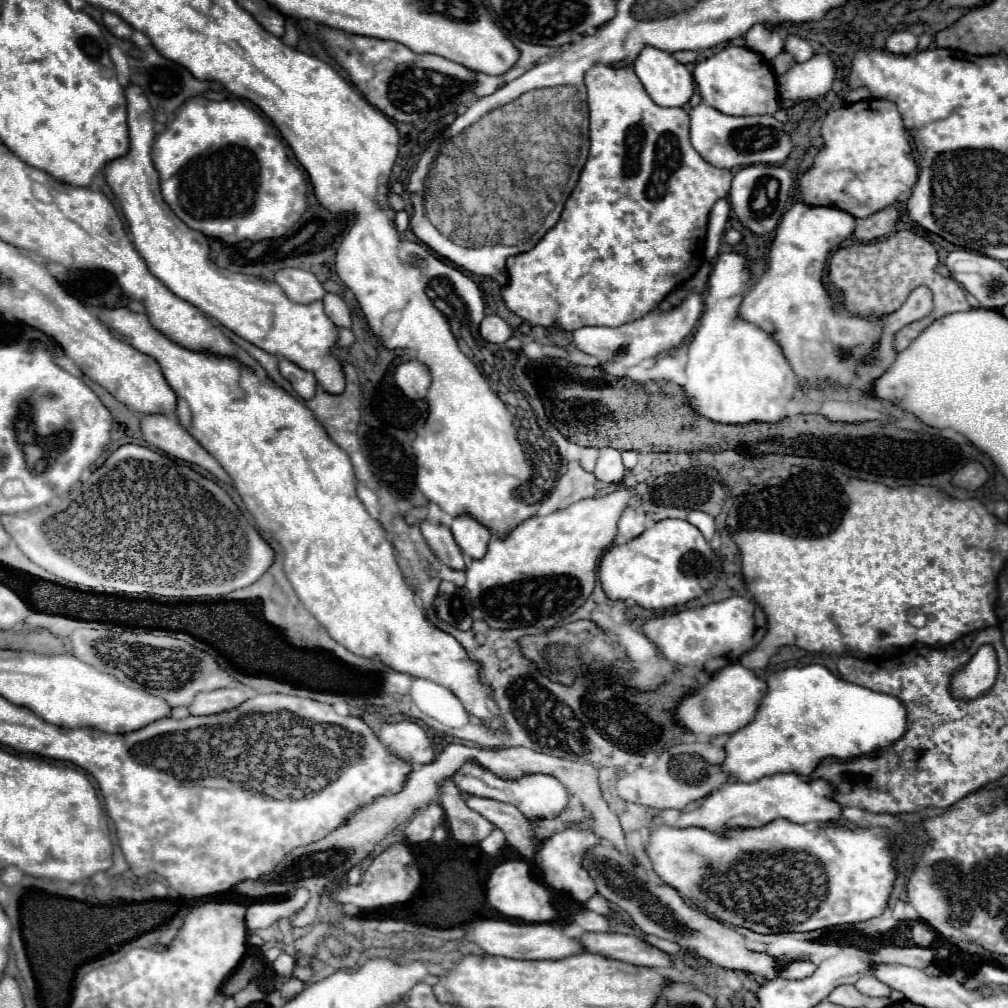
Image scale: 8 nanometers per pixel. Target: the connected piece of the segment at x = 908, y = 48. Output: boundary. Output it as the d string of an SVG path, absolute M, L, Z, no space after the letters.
M894 32L886 40L886 50L892 54L912 54L918 46L918 38L912 32Z

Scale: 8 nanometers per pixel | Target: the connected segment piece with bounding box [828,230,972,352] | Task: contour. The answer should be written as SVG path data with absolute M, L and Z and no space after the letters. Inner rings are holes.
M898 230L886 238L874 240L872 244L852 244L846 248L840 248L832 254L830 264L828 264L828 276L830 282L842 290L844 304L850 312L868 316L870 312L878 316L886 316L894 310L898 310L906 296L916 288L916 286L928 286L934 294L934 310L930 316L908 324L896 334L896 350L902 352L922 330L926 330L934 320L960 312L960 310L970 310L972 306L966 300L966 292L958 282L952 278L940 276L934 268L938 264L938 254L936 248L930 244L928 238L912 232L912 230Z

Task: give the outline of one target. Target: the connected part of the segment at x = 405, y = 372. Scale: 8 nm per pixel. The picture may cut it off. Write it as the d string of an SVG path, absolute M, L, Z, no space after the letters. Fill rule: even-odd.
M408 360L396 368L394 380L410 400L422 400L430 388L430 370L418 360Z

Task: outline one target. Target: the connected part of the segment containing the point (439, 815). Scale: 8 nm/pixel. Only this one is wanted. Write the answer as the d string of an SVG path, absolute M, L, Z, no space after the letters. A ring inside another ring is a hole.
M430 804L426 810L418 812L410 822L408 826L404 828L404 838L406 842L410 844L420 844L420 842L428 842L432 838L432 832L434 828L442 826L440 820L444 818L444 810L440 804Z

